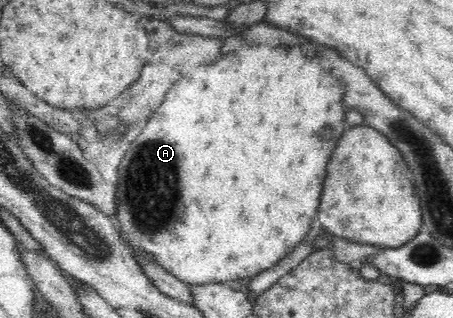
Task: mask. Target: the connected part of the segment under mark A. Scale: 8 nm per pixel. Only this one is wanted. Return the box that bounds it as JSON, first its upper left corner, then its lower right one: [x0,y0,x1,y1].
[115,47,345,285]

